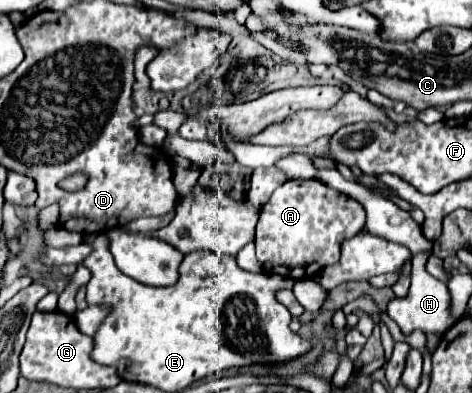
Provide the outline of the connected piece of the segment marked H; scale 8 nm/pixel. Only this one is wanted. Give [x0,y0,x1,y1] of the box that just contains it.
[388,251,456,333]

